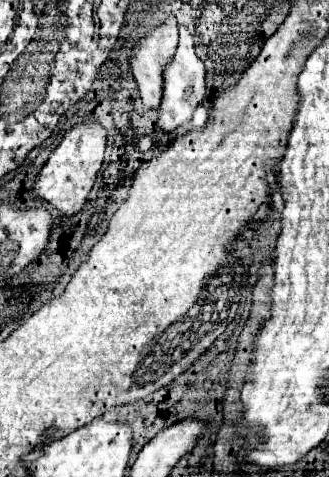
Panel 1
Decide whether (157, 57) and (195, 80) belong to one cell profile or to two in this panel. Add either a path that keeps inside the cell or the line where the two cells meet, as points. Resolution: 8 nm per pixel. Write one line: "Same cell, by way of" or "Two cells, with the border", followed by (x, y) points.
Two cells, with the border (157, 111), (160, 109), (163, 96), (166, 64), (169, 64), (170, 60), (174, 59), (174, 52), (176, 52), (178, 47), (178, 26)

